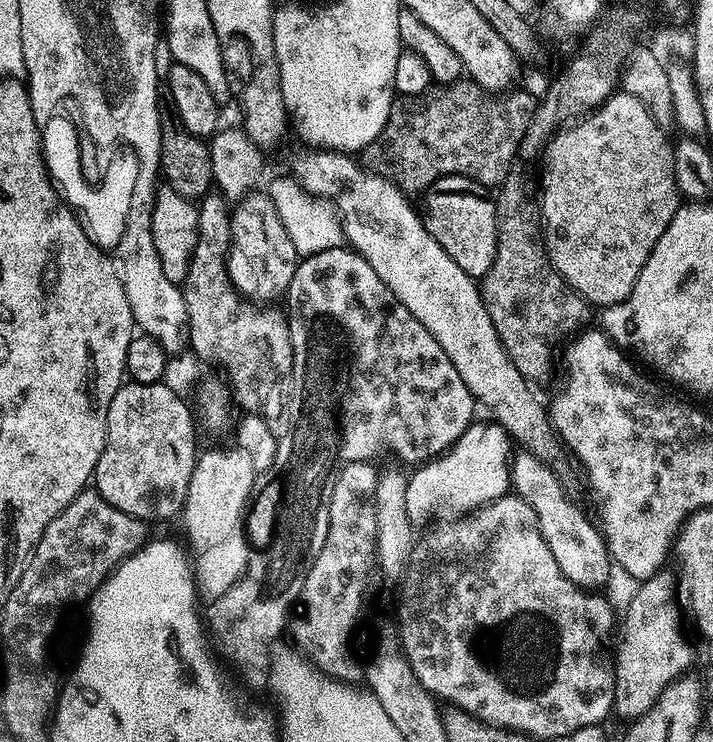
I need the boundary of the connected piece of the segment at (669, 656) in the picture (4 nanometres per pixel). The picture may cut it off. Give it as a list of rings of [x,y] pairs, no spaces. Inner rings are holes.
[[[661,570],[655,572],[651,578],[643,581],[640,588],[632,596],[628,604],[628,613],[623,613],[622,623],[618,628],[618,643],[614,648],[616,661],[616,689],[612,703],[615,715],[620,715],[625,722],[633,722],[647,714],[652,706],[658,702],[663,694],[675,680],[681,679],[684,672],[692,664],[692,648],[688,645],[686,637],[680,633],[680,616],[682,609],[674,599],[674,576],[671,571]]]

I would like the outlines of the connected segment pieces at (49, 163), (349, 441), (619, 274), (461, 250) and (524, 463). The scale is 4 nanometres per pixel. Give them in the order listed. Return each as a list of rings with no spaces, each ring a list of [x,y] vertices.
[[[56,113],[41,129],[40,144],[43,146],[44,164],[47,166],[49,179],[59,188],[65,201],[80,213],[87,237],[100,248],[115,249],[125,232],[125,226],[130,222],[131,211],[120,204],[120,196],[116,196],[116,200],[104,200],[104,196],[100,196],[100,192],[96,192],[92,184],[86,182],[81,170],[81,145],[73,123],[65,113]]]
[[[351,247],[331,248],[316,252],[312,256],[303,257],[290,280],[286,291],[287,298],[286,319],[292,343],[290,399],[286,404],[288,429],[285,430],[284,436],[282,432],[279,437],[274,462],[266,471],[259,473],[256,477],[254,495],[251,497],[250,507],[246,513],[247,540],[250,545],[248,565],[240,579],[236,580],[230,586],[230,590],[225,592],[228,596],[232,596],[232,616],[240,616],[240,608],[244,608],[244,600],[248,600],[248,604],[252,604],[252,596],[264,596],[264,600],[268,600],[268,604],[272,604],[272,600],[276,600],[276,604],[280,604],[280,600],[284,600],[284,596],[288,596],[288,592],[292,592],[292,596],[297,600],[300,599],[302,586],[306,586],[306,574],[310,574],[310,566],[314,566],[314,558],[318,558],[318,550],[322,550],[322,546],[326,542],[326,530],[330,522],[330,494],[334,494],[336,477],[347,464],[350,462],[376,462],[379,461],[379,456],[392,455],[412,464],[411,466],[419,466],[447,452],[458,437],[474,423],[475,416],[472,415],[475,414],[476,408],[478,409],[476,397],[470,394],[466,382],[462,382],[462,374],[458,374],[458,370],[454,370],[454,362],[450,362],[450,358],[446,358],[446,350],[442,350],[442,346],[438,346],[434,334],[430,334],[430,330],[426,330],[426,326],[422,326],[422,322],[418,322],[418,318],[414,318],[414,314],[410,314],[410,310],[406,310],[406,306],[402,306],[402,302],[396,297],[394,290],[390,290],[390,286],[386,286],[386,282],[382,282],[382,278],[378,278],[378,274],[374,274],[374,266],[370,266],[370,262],[366,262],[366,258],[359,256]]]
[[[616,90],[598,108],[591,109],[583,118],[561,127],[551,139],[543,145],[544,165],[540,168],[540,208],[542,217],[542,239],[544,251],[547,253],[548,263],[555,272],[579,294],[587,300],[589,305],[600,304],[601,309],[608,308],[611,304],[620,304],[634,290],[634,282],[638,282],[638,274],[642,274],[642,266],[646,266],[646,258],[650,258],[650,250],[662,238],[666,226],[670,226],[670,218],[674,218],[677,208],[681,207],[682,196],[677,191],[674,174],[673,145],[666,137],[665,129],[655,124],[654,118],[648,113],[646,106],[623,90]]]
[[[439,176],[436,181],[423,193],[424,208],[422,207],[422,219],[426,230],[462,266],[467,276],[483,278],[490,270],[495,260],[496,243],[498,242],[498,226],[496,225],[496,200],[493,193],[483,184],[474,182],[469,176]]]
[[[520,450],[520,453],[513,455],[510,460],[510,488],[515,495],[521,496],[526,502],[526,506],[530,506],[530,510],[534,510],[534,514],[538,518],[538,526],[542,530],[542,538],[546,538],[546,542],[550,546],[550,554],[554,554],[554,562],[558,562],[558,566],[566,578],[570,578],[570,582],[579,585],[585,590],[596,590],[599,584],[604,584],[608,580],[608,575],[614,572],[614,561],[608,554],[608,543],[597,525],[588,521],[588,516],[564,493],[564,488],[560,485],[560,480],[547,468],[545,461],[540,456],[529,450]]]

